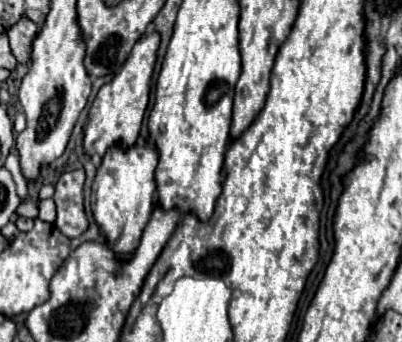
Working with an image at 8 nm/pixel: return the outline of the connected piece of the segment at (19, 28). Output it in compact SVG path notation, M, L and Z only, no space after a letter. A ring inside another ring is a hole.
M20 17L20 21L16 21L8 29L8 39L10 39L12 55L20 63L26 63L30 59L30 47L32 47L32 41L36 39L36 35L38 35L38 29L40 29L40 25L36 25L28 17Z

